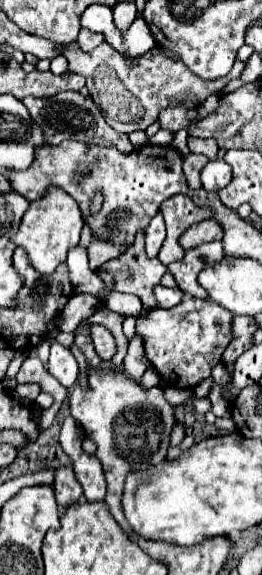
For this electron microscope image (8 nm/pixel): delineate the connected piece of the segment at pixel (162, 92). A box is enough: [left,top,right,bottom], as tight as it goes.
[63,43,245,133]

